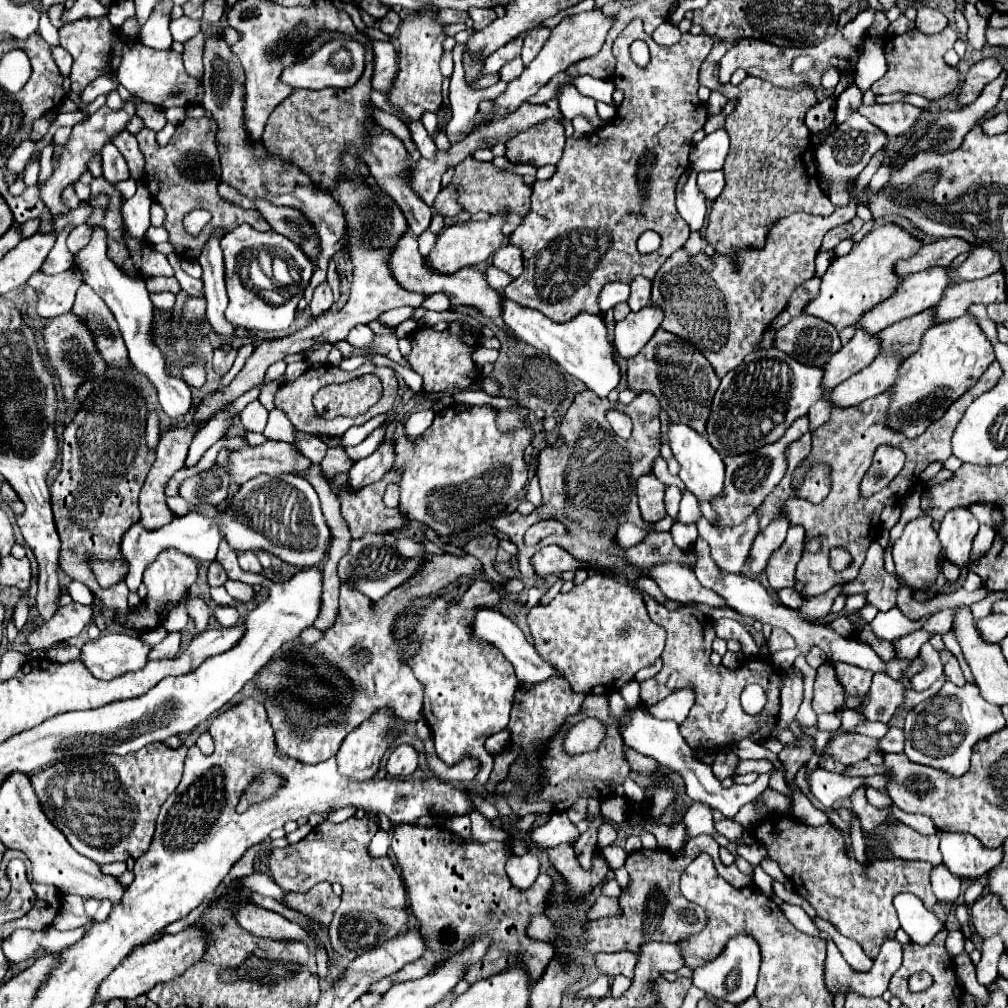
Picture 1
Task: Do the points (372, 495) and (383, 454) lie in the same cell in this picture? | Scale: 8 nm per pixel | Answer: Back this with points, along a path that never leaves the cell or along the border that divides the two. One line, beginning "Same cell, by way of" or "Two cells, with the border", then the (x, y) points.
Two cells, with the border (348, 488), (360, 490), (362, 487), (379, 481), (385, 474), (390, 472)

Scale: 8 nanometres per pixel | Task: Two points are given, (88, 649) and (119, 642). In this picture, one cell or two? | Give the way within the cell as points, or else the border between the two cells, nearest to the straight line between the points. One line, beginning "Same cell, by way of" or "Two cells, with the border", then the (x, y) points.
Same cell, by way of (105, 654)

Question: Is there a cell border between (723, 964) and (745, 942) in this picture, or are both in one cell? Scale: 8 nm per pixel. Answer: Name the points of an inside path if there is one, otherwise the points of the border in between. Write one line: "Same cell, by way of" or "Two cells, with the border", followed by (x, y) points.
Same cell, by way of (732, 955)

